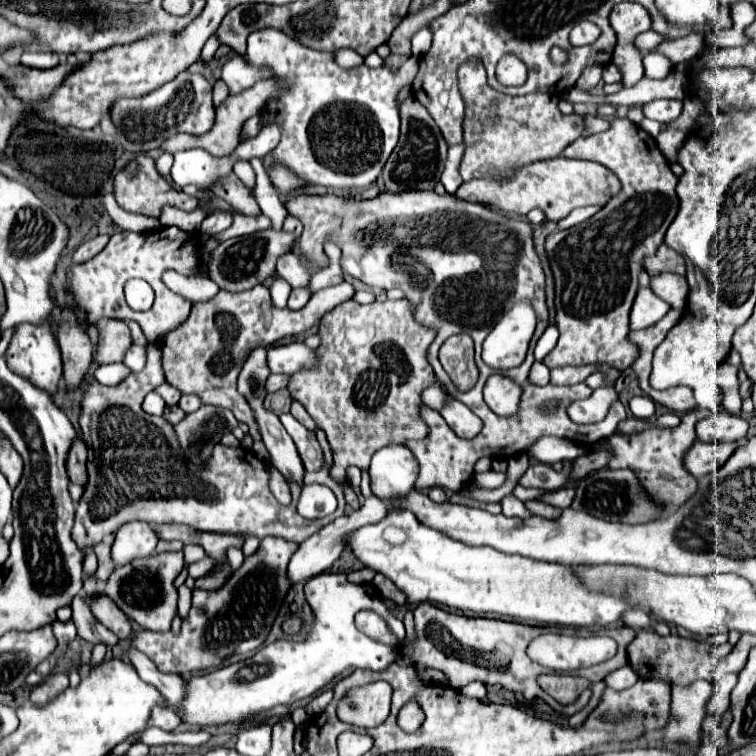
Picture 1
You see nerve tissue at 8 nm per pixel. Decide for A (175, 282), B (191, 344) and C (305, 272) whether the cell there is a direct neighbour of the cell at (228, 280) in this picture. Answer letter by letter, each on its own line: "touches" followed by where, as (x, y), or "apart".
A: touches (213, 280)
B: touches (241, 290)
C: touches (279, 258)

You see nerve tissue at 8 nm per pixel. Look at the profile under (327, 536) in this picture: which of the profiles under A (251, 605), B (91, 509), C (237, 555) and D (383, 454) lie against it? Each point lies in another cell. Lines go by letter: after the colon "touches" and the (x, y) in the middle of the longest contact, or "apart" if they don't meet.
A: touches (287, 566)
B: touches (317, 531)
C: apart
D: touches (380, 499)

